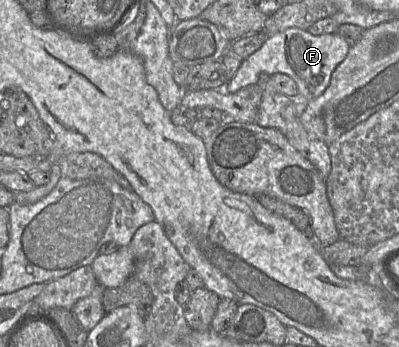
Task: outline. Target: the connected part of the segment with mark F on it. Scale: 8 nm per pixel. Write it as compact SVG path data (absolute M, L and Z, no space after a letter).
M289 28L267 37L261 48L244 59L236 75L221 88L223 88L226 93L235 93L244 87L264 83L268 77L276 73L282 73L291 77L297 84L300 98L294 100L297 102L306 102L307 104L308 101L319 97L326 90L334 69L346 58L349 49L350 46L347 41L338 33L315 36L304 29Z

